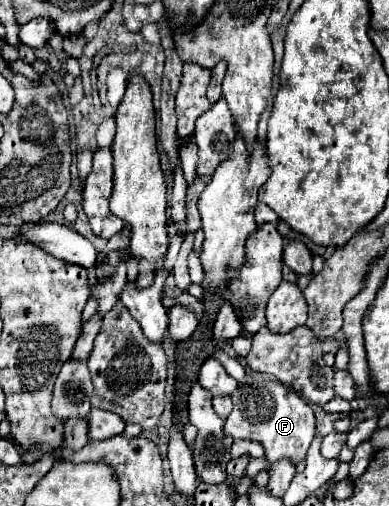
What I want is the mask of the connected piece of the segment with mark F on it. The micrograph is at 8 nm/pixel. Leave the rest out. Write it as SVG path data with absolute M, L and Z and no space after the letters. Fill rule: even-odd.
M263 377L239 383L239 389L231 397L233 411L225 423L227 435L231 435L233 439L259 441L269 463L279 459L291 459L293 463L297 463L305 459L307 449L315 437L315 415L311 405L301 395L297 395L291 387L281 385L279 381L269 381L267 377Z

